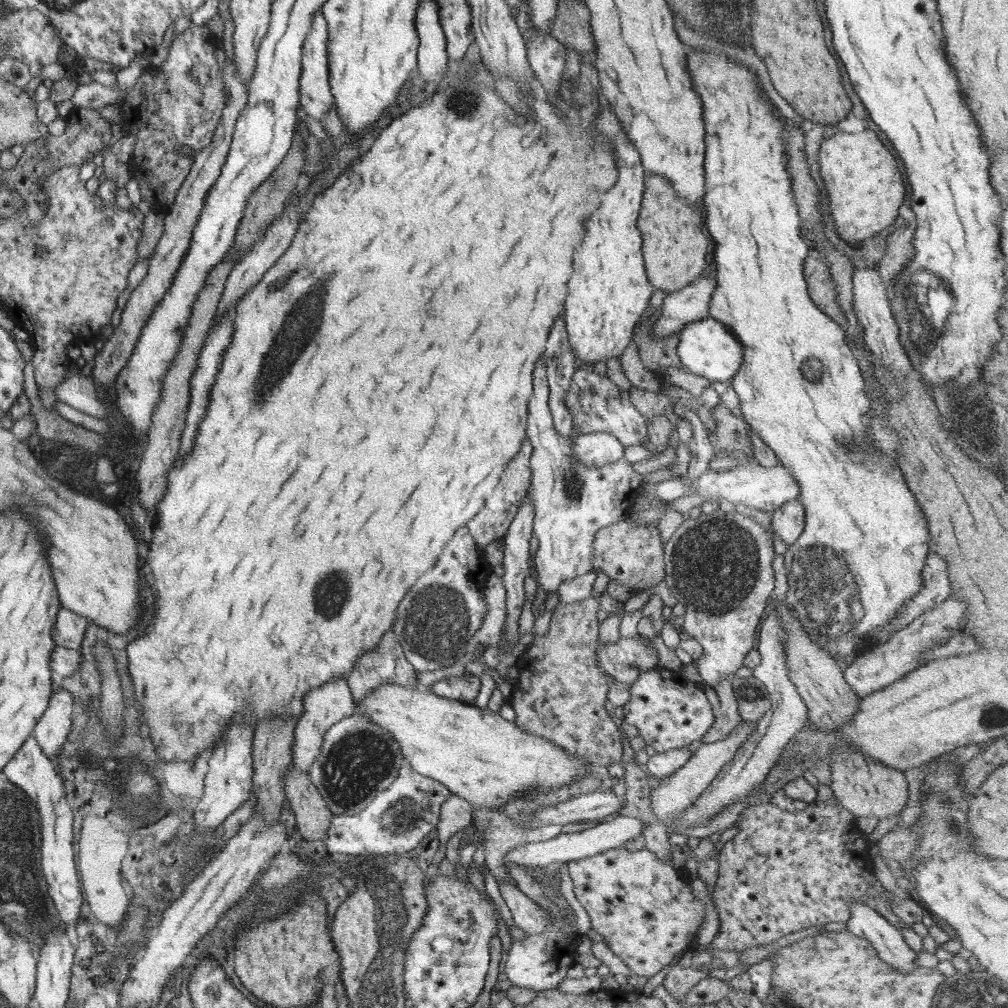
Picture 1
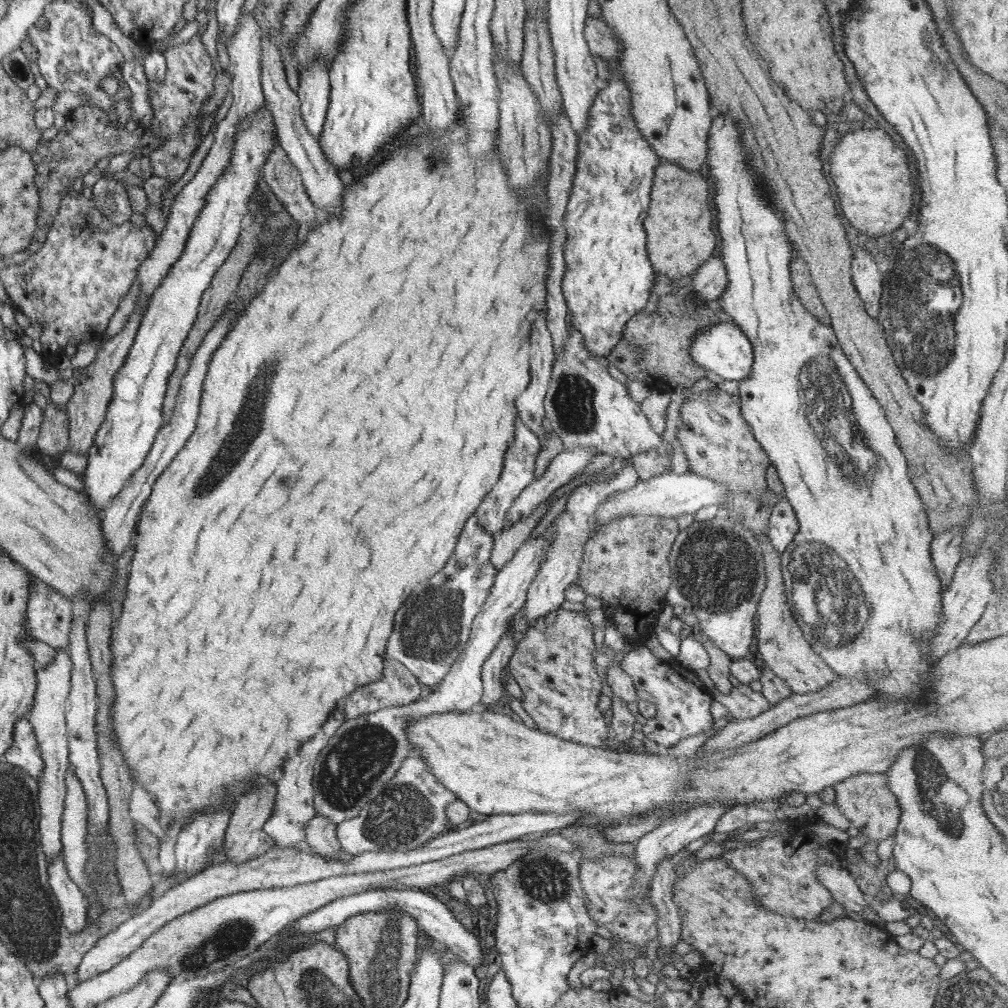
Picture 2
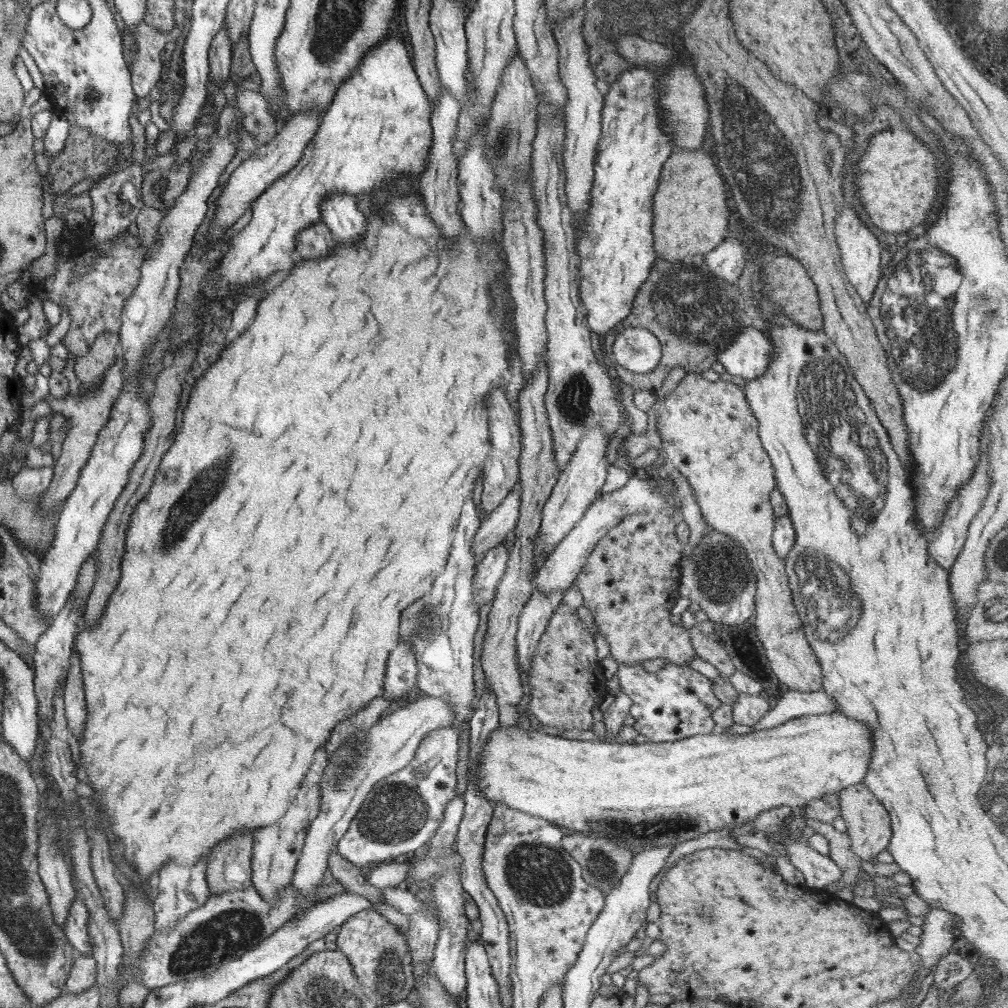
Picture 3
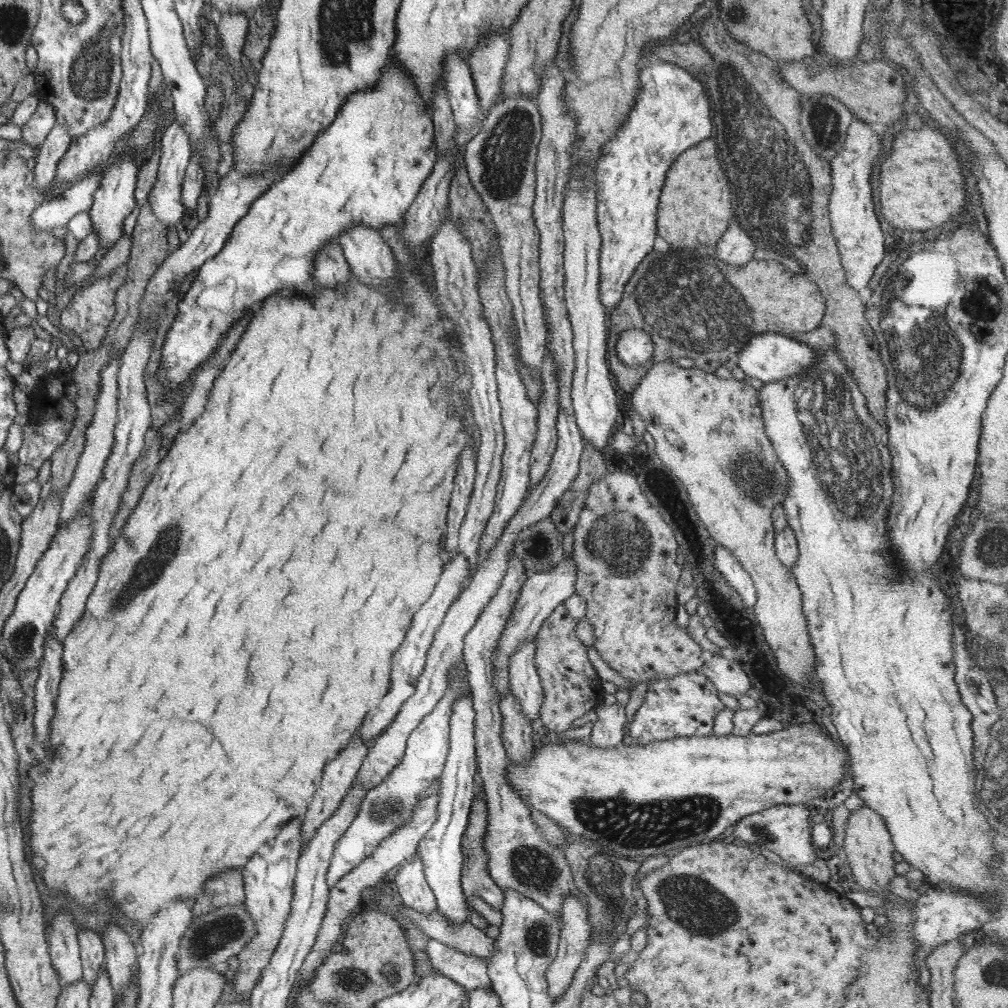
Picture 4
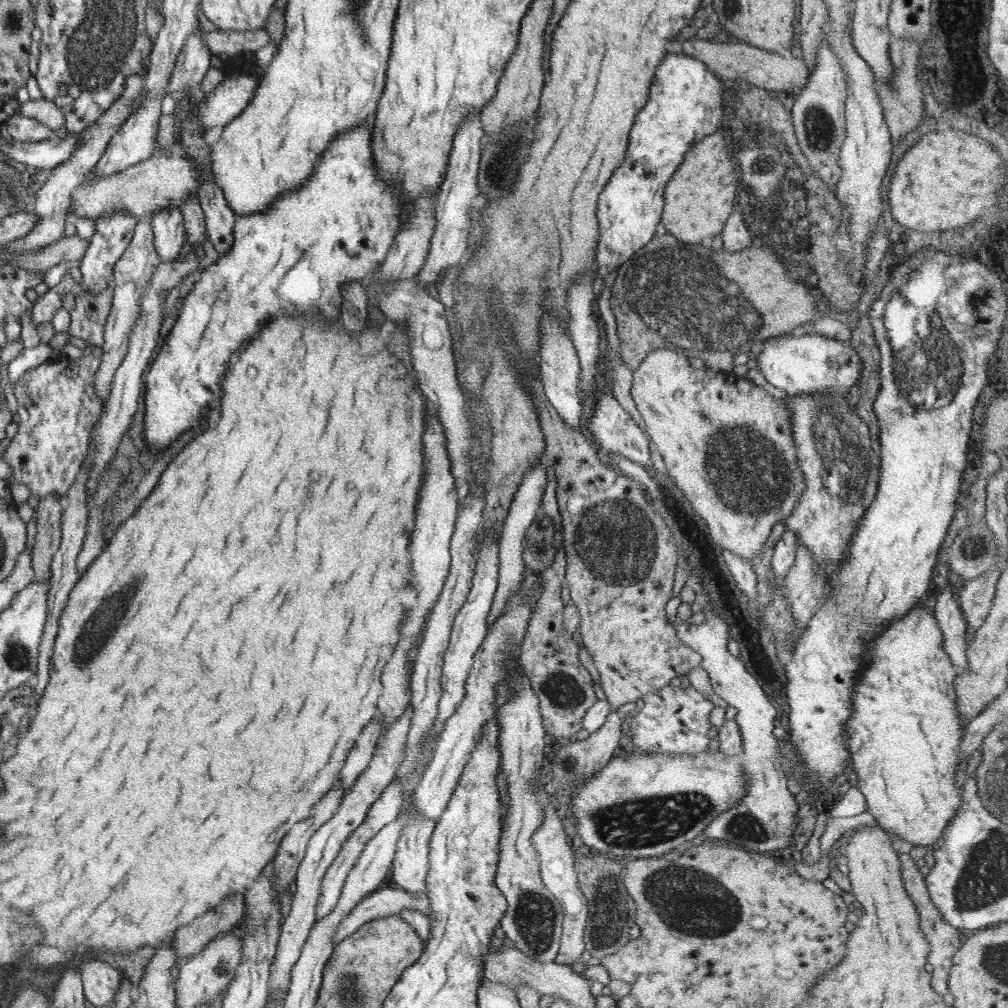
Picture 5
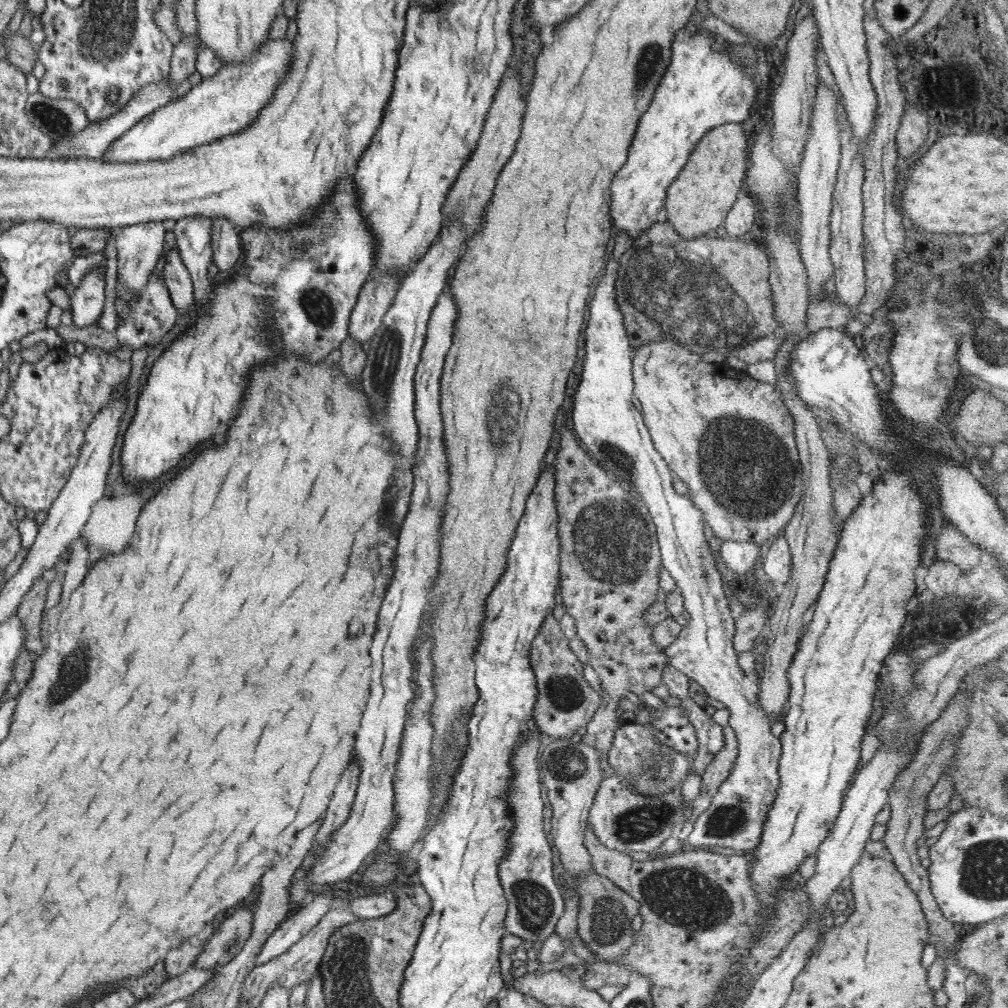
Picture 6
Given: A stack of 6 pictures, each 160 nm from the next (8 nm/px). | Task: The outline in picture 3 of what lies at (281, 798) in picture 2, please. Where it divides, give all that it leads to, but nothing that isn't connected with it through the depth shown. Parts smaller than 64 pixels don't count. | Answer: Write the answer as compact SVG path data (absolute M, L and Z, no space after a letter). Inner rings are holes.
M319 748L313 754L313 764L301 782L301 788L297 792L297 798L288 806L286 813L277 819L277 822L270 824L265 829L259 828L252 834L252 847L250 856L251 885L269 906L278 902L278 896L282 890L290 884L296 860L304 845L304 840L313 817L318 813L320 801L319 781L325 768L326 756L323 748Z

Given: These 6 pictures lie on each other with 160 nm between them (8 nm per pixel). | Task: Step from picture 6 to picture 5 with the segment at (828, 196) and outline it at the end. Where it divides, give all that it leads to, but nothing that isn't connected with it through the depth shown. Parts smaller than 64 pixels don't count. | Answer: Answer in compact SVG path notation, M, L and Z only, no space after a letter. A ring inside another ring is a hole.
M824 38L817 49L814 68L810 71L808 81L794 98L790 108L792 130L798 147L804 154L812 174L832 193L835 191L836 182L840 179L841 169L838 163L838 154L845 138L845 79L839 62L841 61L835 57L831 46L828 46L828 42Z

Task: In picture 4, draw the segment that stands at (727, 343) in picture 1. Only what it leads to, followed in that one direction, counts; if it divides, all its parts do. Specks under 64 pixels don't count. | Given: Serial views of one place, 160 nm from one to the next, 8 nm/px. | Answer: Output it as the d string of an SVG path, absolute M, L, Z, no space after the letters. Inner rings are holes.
M762 332L749 337L746 344L737 352L737 367L742 372L756 378L762 383L775 382L777 380L787 380L794 374L799 374L810 364L816 362L816 349L795 341L791 336L773 332Z

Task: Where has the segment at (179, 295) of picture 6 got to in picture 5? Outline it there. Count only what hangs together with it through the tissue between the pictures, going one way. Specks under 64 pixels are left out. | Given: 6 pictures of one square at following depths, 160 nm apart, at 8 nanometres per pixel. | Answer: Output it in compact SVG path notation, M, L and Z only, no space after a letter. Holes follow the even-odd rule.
M166 206L148 219L153 231L153 244L160 262L174 262L185 247L182 214L177 206Z

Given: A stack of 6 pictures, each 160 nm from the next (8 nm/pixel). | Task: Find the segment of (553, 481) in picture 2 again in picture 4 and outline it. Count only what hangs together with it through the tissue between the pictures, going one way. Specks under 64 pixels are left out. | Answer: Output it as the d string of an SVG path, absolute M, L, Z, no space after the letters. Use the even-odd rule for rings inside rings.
M456 553L449 560L443 560L442 571L434 589L426 602L413 614L401 644L393 652L390 665L388 666L390 668L390 681L387 692L381 697L375 708L367 712L357 730L362 740L371 740L371 738L380 734L381 730L386 728L393 720L403 702L414 693L418 676L424 669L426 652L430 647L435 629L439 627L449 606L463 590L463 586L465 586L466 576L470 568L468 568L468 562L464 558L461 553Z

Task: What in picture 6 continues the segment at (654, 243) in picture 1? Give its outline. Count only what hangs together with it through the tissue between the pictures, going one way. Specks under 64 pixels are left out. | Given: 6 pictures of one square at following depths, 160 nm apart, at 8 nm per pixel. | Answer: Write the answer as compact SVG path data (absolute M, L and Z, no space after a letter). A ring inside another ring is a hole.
M739 123L721 124L705 133L690 152L687 162L667 188L667 222L681 237L691 240L713 233L731 208L744 182L747 166L746 130Z

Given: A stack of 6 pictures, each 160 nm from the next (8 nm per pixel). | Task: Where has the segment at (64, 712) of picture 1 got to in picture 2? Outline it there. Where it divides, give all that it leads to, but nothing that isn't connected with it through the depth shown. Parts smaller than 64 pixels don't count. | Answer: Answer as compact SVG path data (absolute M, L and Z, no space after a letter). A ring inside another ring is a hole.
M54 648L52 661L35 672L35 694L32 707L27 714L28 723L32 726L41 760L42 771L39 773L37 784L40 784L40 844L48 862L62 852L60 841L60 820L64 809L65 783L64 774L67 770L68 749L64 712L66 711L67 695L69 692L70 668L72 662L67 649Z

